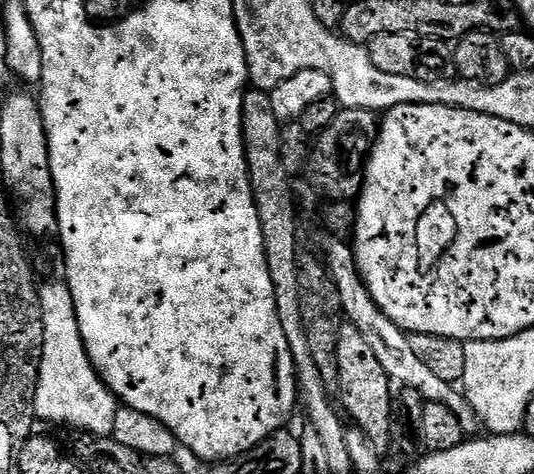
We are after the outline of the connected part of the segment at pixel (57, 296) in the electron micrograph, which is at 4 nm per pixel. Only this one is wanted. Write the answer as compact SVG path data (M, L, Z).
M44 282L39 288L39 300L45 325L45 341L41 353L39 384L35 390L36 420L68 423L71 427L79 427L75 429L83 433L111 436L113 417L117 417L120 404L95 372L85 349L77 321L77 309L73 305L73 293L67 288L66 282Z

